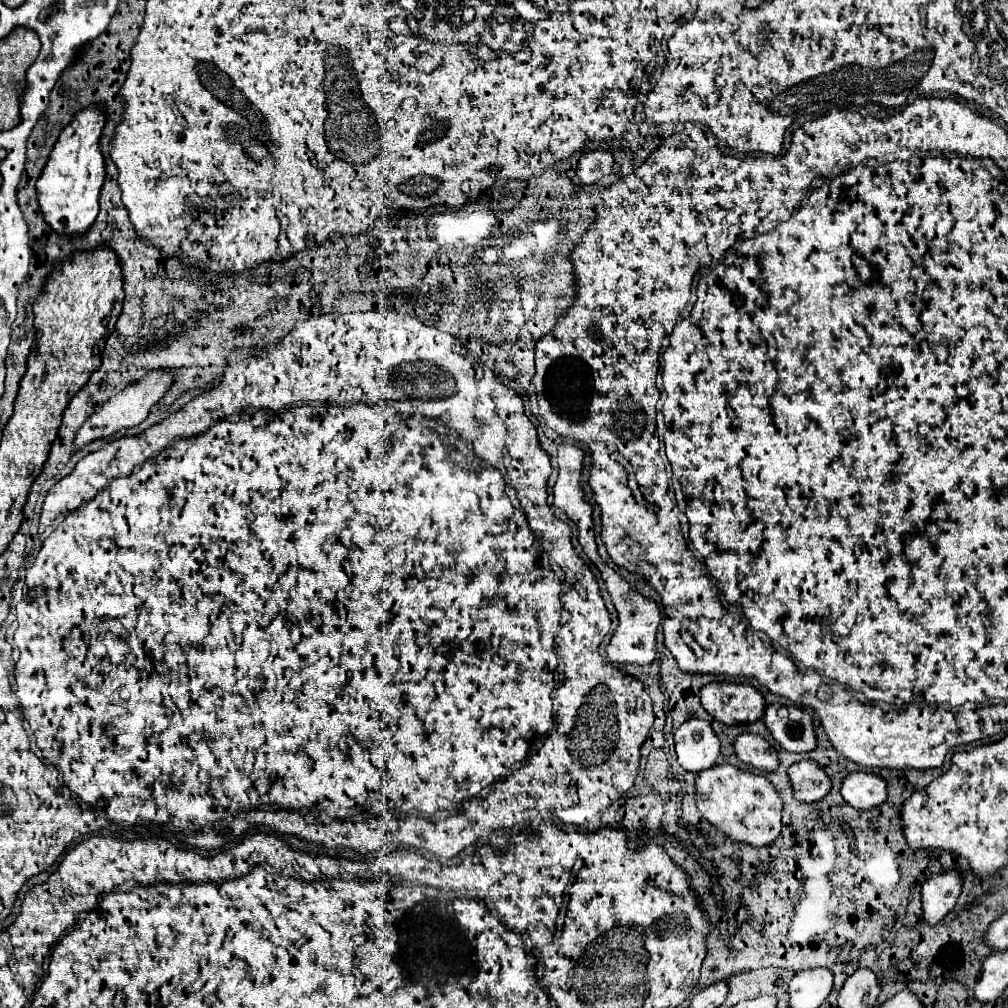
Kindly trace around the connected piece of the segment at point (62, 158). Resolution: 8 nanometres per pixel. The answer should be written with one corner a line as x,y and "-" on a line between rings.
89,105
61,131
41,179
37,181
37,199
45,221
57,233
83,233
91,227
99,213
99,195
105,181
105,159
99,149
99,139
107,115
103,107

